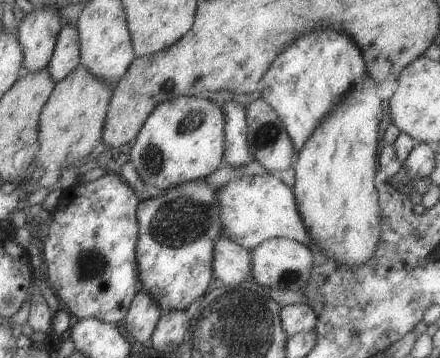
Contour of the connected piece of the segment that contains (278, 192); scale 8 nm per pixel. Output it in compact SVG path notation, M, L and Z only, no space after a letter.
M276 175L242 176L232 178L216 190L218 217L220 217L220 237L252 250L266 239L288 238L307 245L310 240L302 219L296 209L296 199L292 188L284 185Z

